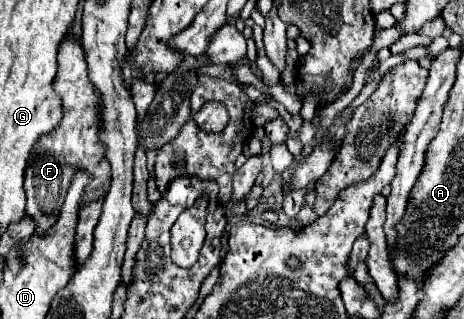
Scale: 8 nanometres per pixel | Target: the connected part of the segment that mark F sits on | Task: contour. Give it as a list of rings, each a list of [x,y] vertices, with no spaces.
[[[66,36],[58,50],[58,74],[52,82],[54,92],[62,100],[64,118],[52,134],[40,138],[30,152],[26,174],[24,174],[24,190],[26,190],[26,214],[36,224],[36,234],[48,232],[60,216],[62,202],[66,198],[66,190],[78,170],[84,170],[94,176],[94,180],[84,190],[84,206],[88,202],[98,200],[100,196],[108,194],[110,188],[110,166],[104,158],[102,142],[98,140],[98,114],[96,114],[96,92],[88,82],[84,50],[74,38]]]

